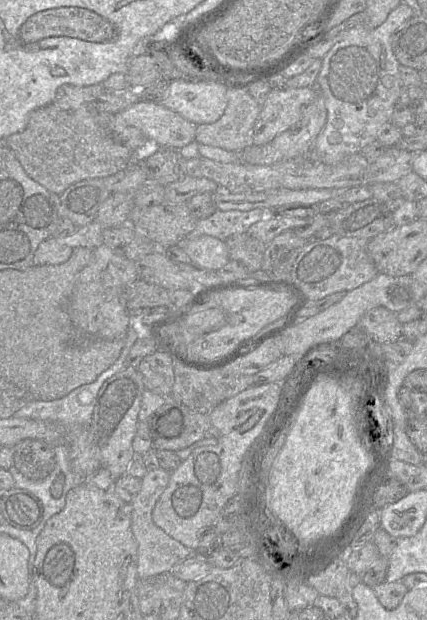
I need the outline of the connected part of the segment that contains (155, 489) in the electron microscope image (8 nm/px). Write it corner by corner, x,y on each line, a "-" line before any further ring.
164,469
149,470
141,479
141,489
131,502
131,529
138,544
138,578
146,579
164,572
170,572
179,562
188,558
193,551
173,539
159,528
152,519
153,509
170,479
170,472

